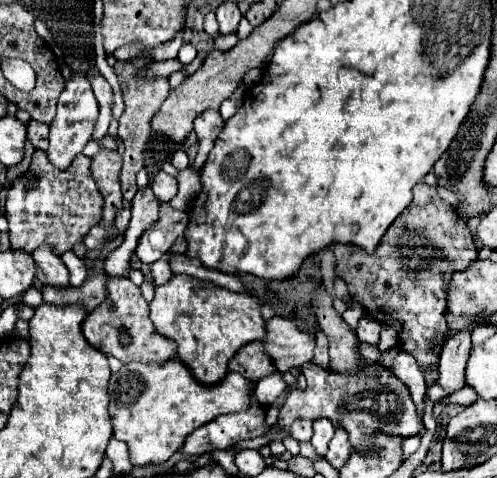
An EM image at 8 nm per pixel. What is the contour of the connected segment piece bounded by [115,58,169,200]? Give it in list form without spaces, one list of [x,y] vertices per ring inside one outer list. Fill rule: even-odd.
[[[139,58],[139,60],[131,60],[127,64],[115,64],[115,72],[119,76],[119,82],[121,82],[121,90],[123,90],[123,100],[125,100],[125,112],[123,116],[119,118],[119,138],[123,140],[123,146],[125,146],[125,152],[123,152],[123,166],[121,166],[121,172],[119,172],[119,182],[121,182],[121,188],[123,188],[123,198],[125,200],[133,200],[133,196],[137,194],[137,172],[145,166],[145,158],[143,158],[143,152],[147,148],[147,142],[149,142],[149,136],[151,136],[151,128],[149,128],[149,122],[151,118],[155,116],[155,112],[159,110],[159,106],[163,104],[163,100],[167,98],[169,94],[169,82],[167,78],[155,78],[155,80],[135,80],[135,72],[139,66],[143,64],[149,64],[151,60],[145,60],[145,58]]]

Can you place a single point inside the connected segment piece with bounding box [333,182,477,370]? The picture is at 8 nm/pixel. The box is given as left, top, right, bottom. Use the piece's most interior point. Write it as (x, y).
(403, 284)

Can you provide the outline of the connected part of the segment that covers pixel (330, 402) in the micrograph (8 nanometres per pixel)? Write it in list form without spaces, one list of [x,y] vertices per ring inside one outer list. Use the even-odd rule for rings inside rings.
[[[311,362],[303,364],[307,368],[307,390],[293,388],[283,406],[279,408],[279,420],[277,424],[286,428],[295,420],[313,420],[325,416],[335,426],[343,426],[349,432],[351,446],[355,450],[369,450],[371,444],[363,442],[365,434],[371,432],[385,432],[385,434],[399,434],[399,436],[413,436],[423,430],[423,422],[415,412],[415,406],[409,396],[409,388],[395,378],[393,372],[381,372],[377,378],[371,376],[347,376],[347,374],[335,374],[325,372],[321,366],[315,366]]]

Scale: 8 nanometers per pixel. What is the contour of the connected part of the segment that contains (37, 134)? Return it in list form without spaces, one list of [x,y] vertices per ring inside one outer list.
[[[31,120],[29,126],[27,126],[27,136],[29,136],[29,140],[33,142],[35,148],[39,148],[39,150],[47,150],[49,124],[43,124],[43,122],[37,122],[37,120]]]

